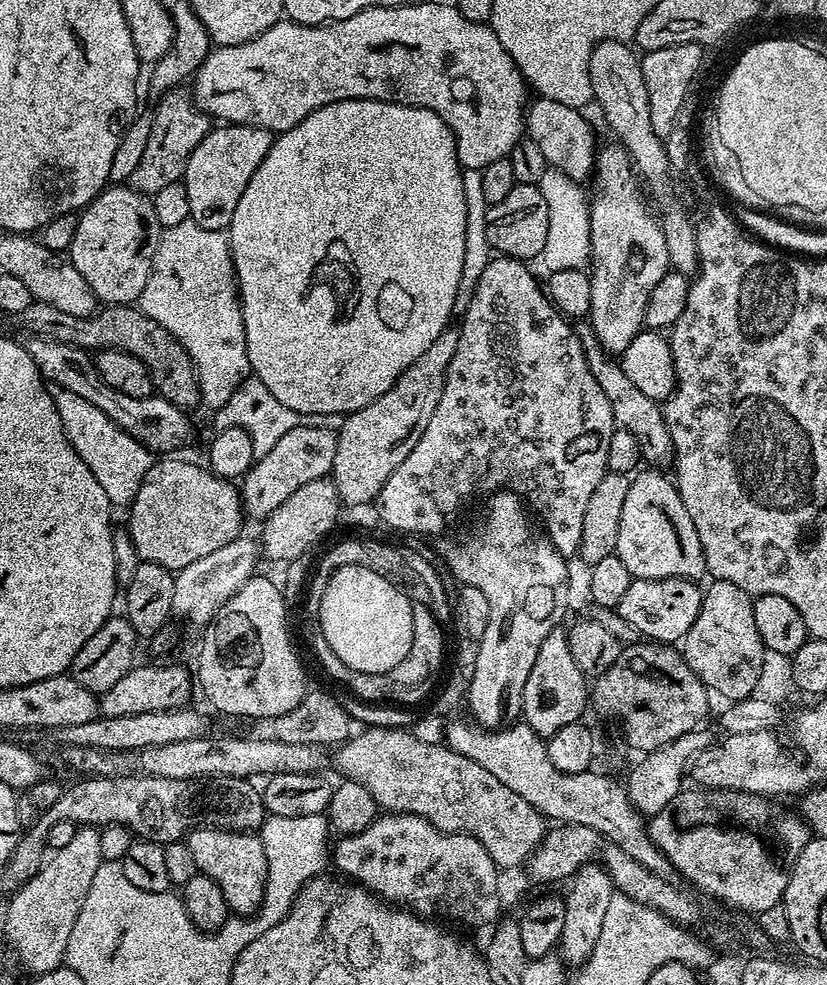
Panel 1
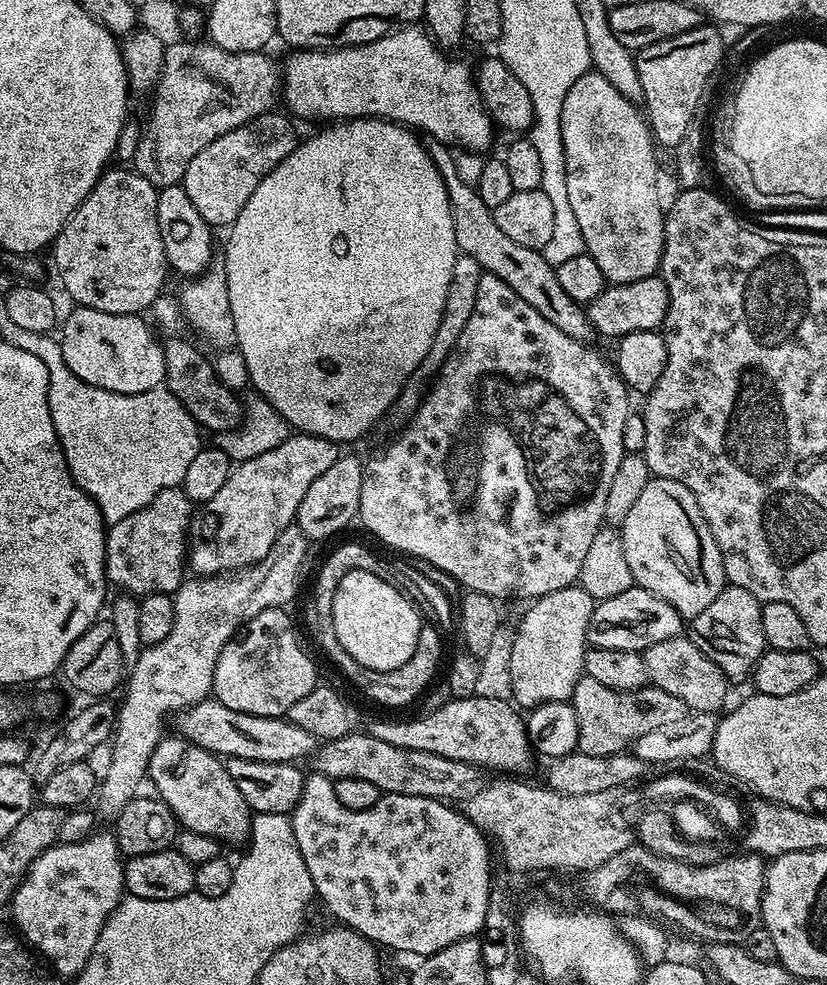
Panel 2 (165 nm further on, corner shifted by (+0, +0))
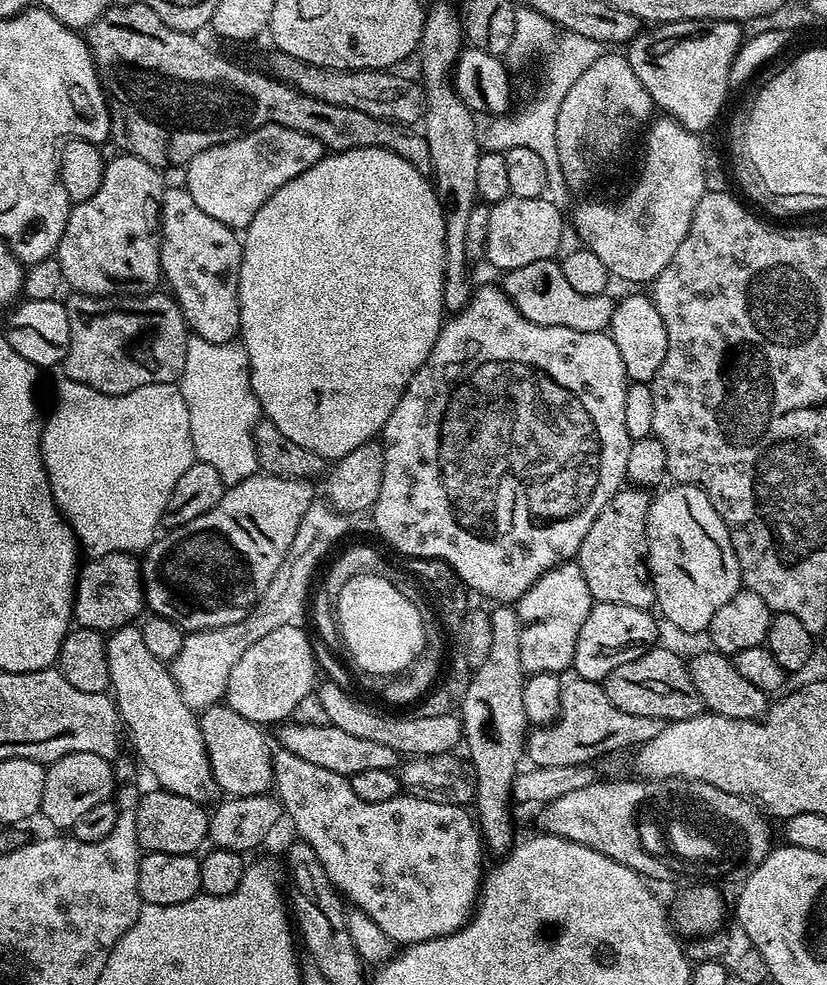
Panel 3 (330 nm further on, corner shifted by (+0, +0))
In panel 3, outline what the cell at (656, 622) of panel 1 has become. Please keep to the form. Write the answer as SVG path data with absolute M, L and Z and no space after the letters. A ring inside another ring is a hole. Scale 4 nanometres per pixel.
M593 603L586 622L578 630L578 646L574 646L572 668L582 680L602 682L622 662L634 662L651 648L657 647L657 617L647 608Z

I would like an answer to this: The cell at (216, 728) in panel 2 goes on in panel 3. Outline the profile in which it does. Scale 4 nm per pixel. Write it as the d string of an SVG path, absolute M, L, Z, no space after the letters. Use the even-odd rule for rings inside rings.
M288 722L280 730L279 747L283 751L294 754L305 762L311 762L313 766L322 766L322 770L334 770L334 774L339 776L353 776L359 774L361 770L393 770L402 760L400 753L390 750L390 746L381 746L378 742L346 734L346 730L338 730L338 726L330 723L322 726L306 726Z

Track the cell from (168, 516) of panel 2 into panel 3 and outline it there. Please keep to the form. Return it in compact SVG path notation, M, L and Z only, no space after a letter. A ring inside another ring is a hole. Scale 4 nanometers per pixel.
M127 552L106 554L89 559L79 569L76 597L72 600L72 619L79 627L111 634L117 628L131 625L135 621L132 619L145 608L142 568L135 555Z

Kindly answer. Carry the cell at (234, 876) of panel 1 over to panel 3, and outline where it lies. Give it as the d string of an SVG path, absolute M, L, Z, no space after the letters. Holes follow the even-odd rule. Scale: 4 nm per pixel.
M125 626L117 628L107 637L108 641L108 683L111 695L116 701L116 709L120 712L123 727L132 735L132 744L136 747L135 759L157 780L159 787L165 792L182 794L182 798L190 798L205 806L221 799L222 793L212 773L208 751L202 738L200 721L197 713L188 707L182 698L178 686L174 682L169 665L163 660L154 658L146 642L142 639L139 627Z

